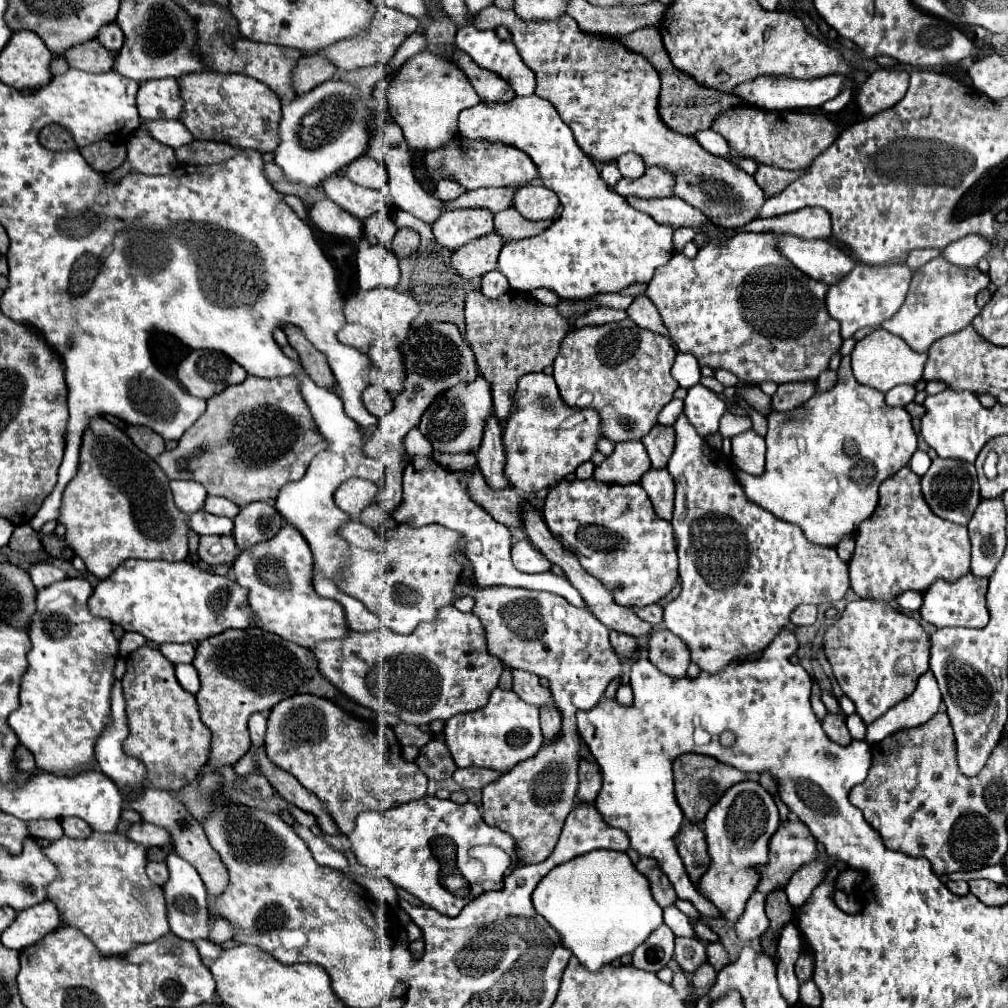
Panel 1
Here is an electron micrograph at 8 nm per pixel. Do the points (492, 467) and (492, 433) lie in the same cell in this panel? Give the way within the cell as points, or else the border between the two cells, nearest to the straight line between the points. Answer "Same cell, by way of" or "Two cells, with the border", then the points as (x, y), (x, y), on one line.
Same cell, by way of (490, 467)

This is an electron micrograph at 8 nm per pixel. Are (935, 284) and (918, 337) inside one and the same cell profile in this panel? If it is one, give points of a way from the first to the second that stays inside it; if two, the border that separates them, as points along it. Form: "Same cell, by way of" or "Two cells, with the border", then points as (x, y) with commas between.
Same cell, by way of (933, 311)

